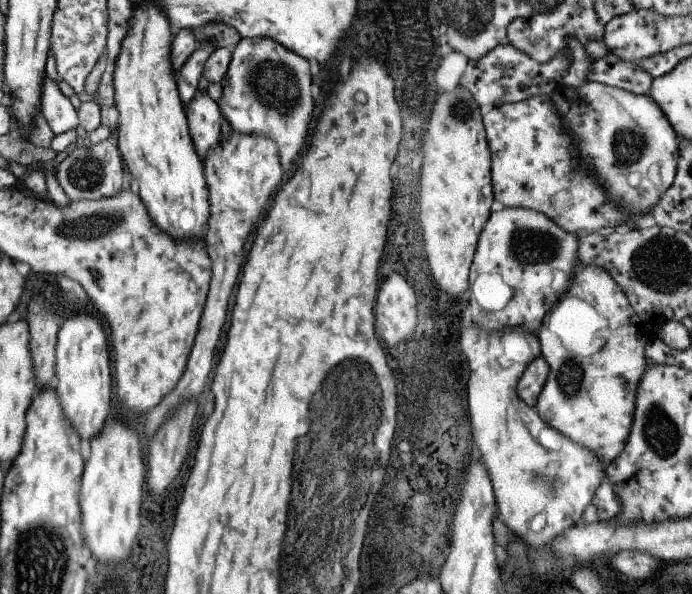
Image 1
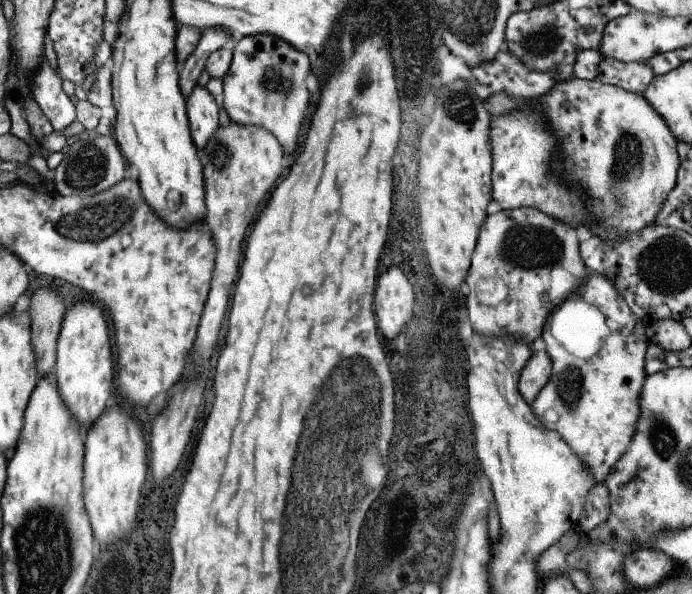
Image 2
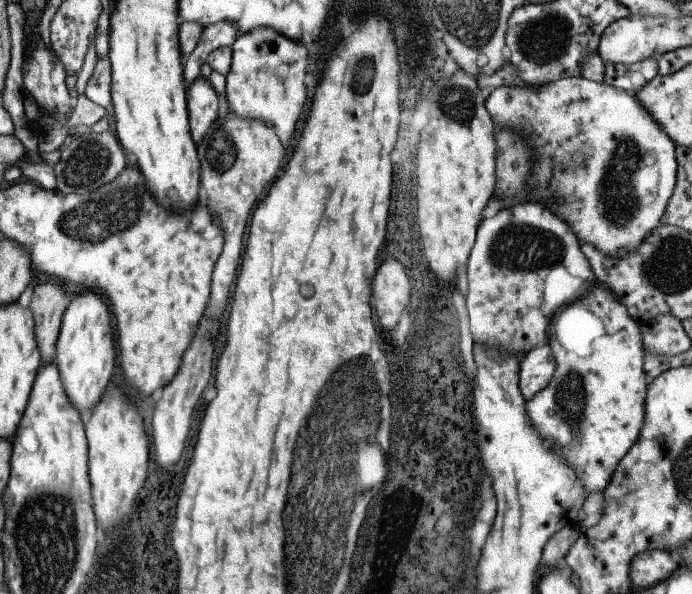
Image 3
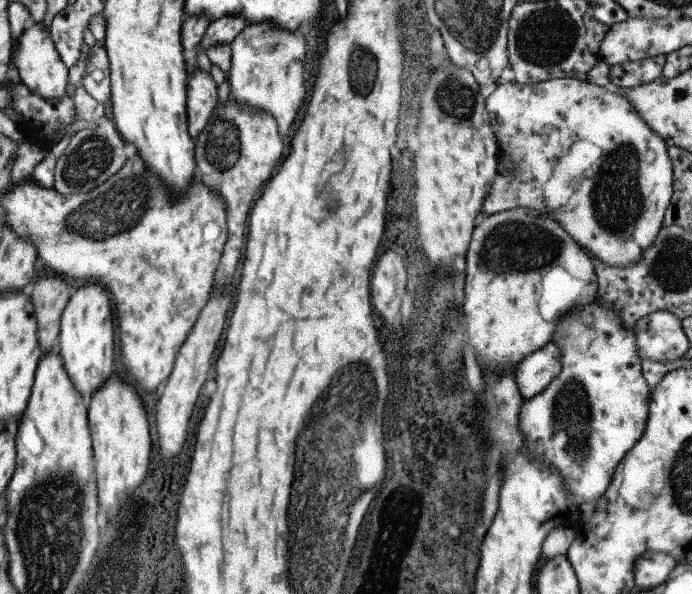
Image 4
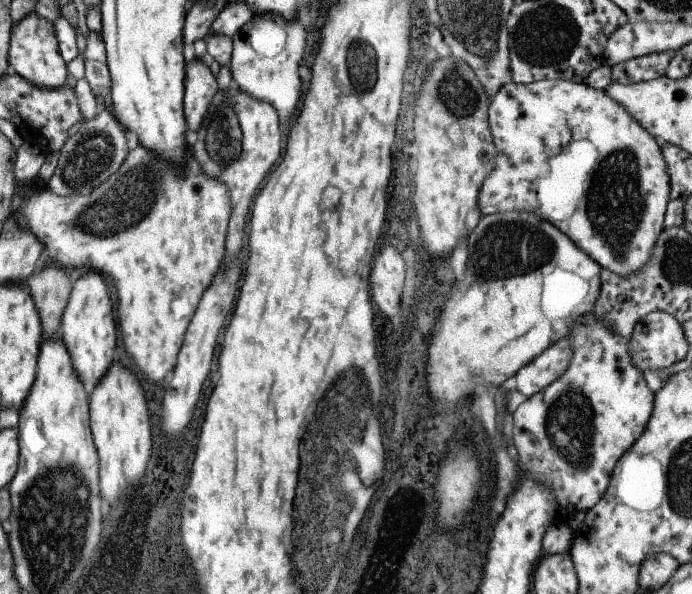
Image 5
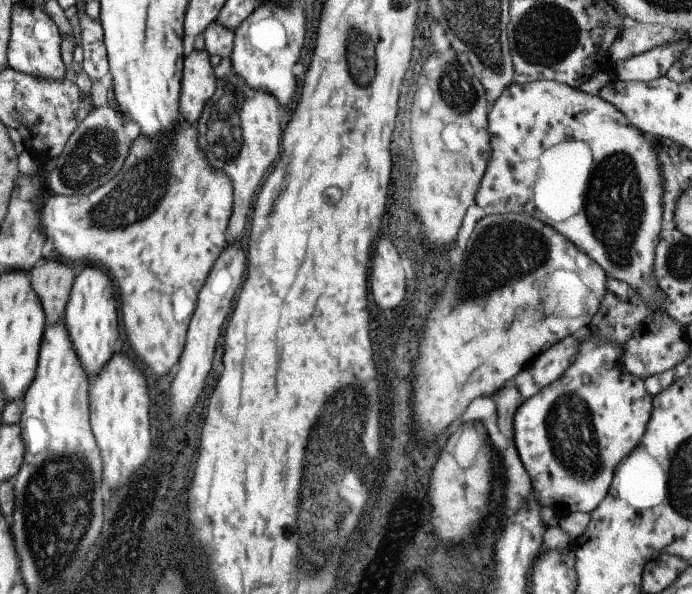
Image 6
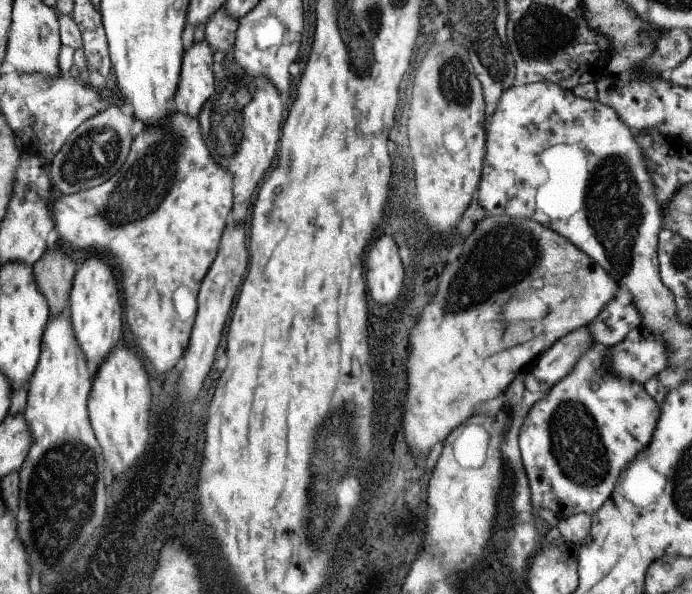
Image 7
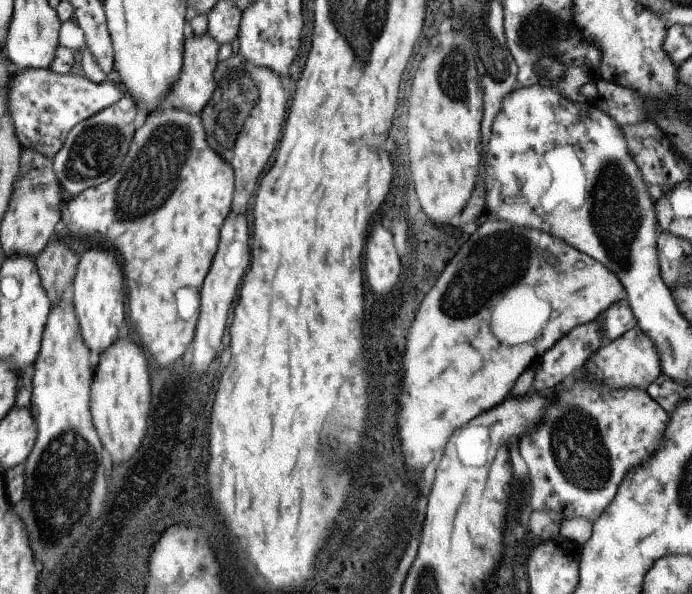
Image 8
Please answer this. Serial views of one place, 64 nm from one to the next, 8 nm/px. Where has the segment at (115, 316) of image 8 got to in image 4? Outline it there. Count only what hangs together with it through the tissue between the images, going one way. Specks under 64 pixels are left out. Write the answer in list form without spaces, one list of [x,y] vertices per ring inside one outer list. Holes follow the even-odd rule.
[[[87,282],[69,296],[60,316],[58,340],[57,351],[63,360],[65,374],[73,390],[87,403],[113,372],[113,322],[109,300],[99,284]]]

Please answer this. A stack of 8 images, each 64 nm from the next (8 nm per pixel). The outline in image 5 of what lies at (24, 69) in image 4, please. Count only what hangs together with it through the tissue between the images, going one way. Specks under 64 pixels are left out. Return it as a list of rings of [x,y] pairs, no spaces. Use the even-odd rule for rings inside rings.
[[[31,12],[11,26],[7,62],[21,77],[39,88],[61,88],[67,78],[66,63],[58,51],[52,21]]]

